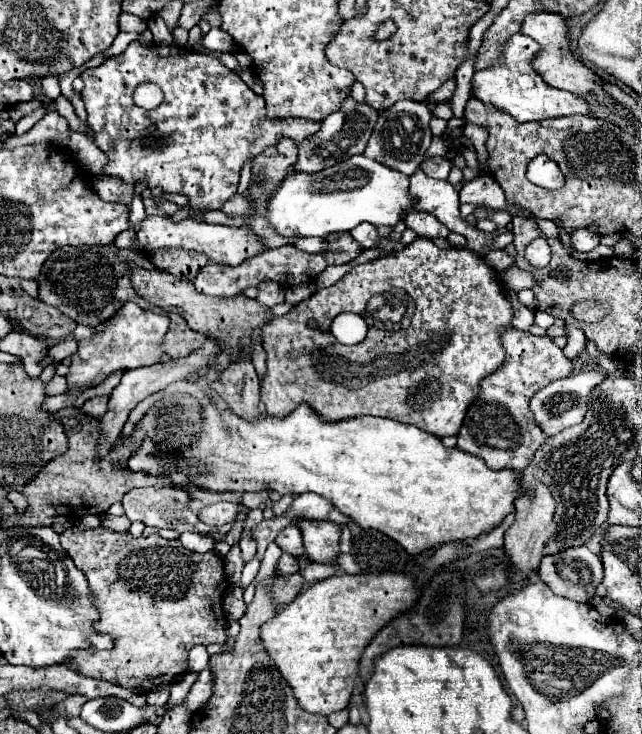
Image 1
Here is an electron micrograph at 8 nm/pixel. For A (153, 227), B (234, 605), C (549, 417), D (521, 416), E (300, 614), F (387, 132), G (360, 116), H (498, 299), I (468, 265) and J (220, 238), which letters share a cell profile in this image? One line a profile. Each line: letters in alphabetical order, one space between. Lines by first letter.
A J
B
C
D
E
F
G
H I

